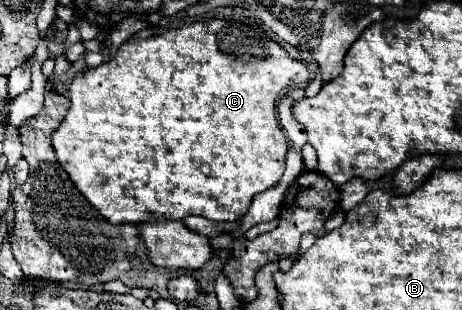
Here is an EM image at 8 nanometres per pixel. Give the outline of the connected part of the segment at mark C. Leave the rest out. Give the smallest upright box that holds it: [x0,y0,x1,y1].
[53,19,309,223]

